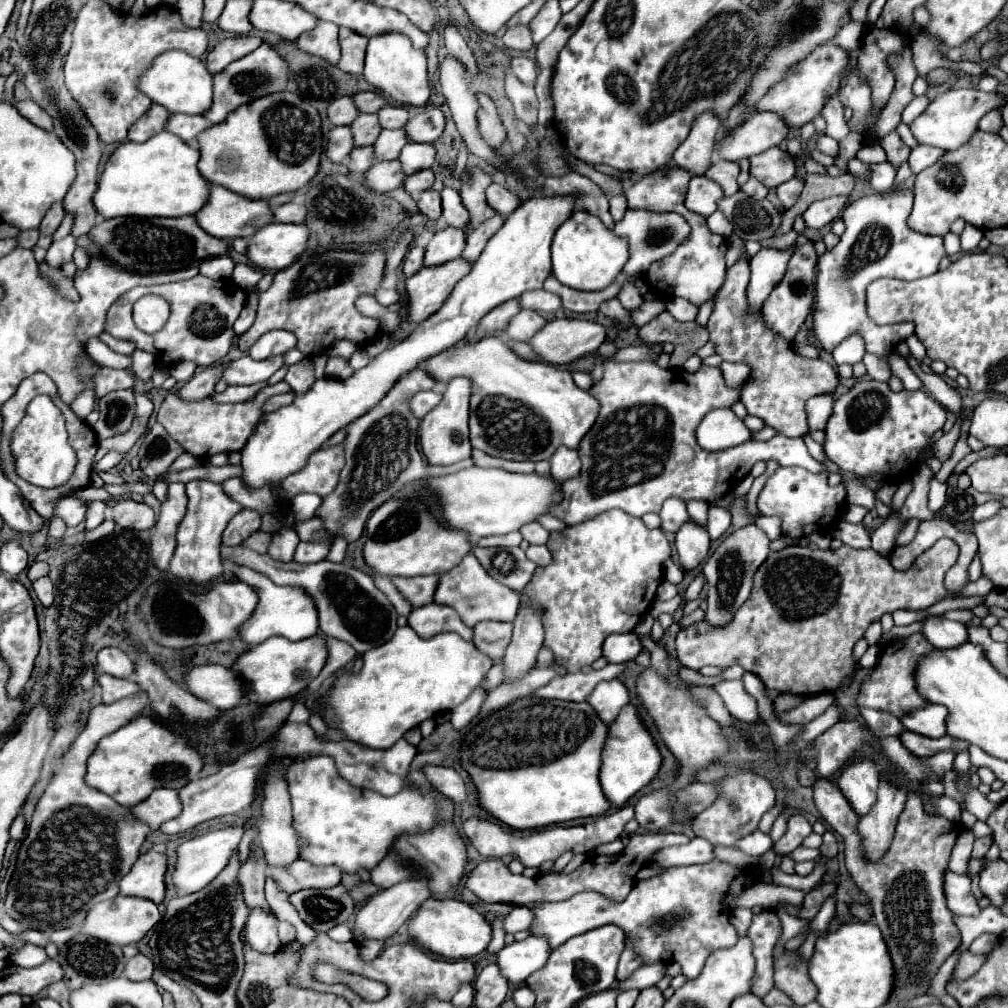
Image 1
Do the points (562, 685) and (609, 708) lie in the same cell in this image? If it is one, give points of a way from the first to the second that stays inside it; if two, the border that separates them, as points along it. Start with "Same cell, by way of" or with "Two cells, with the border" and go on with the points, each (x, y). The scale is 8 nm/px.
Two cells, with the border (586, 701), (586, 699), (589, 697), (589, 694), (593, 692), (595, 686), (597, 686), (599, 682), (618, 679)

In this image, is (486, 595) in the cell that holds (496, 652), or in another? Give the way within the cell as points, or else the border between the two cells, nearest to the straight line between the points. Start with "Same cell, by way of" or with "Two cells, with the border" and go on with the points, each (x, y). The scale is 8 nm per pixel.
Two cells, with the border (473, 629), (478, 623), (483, 623), (484, 621), (513, 623)

